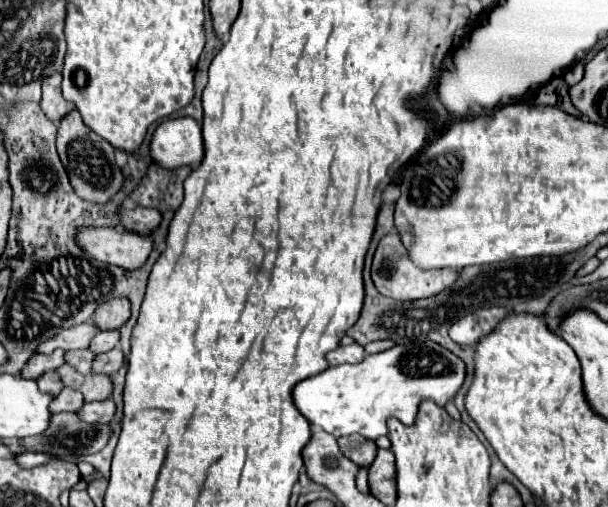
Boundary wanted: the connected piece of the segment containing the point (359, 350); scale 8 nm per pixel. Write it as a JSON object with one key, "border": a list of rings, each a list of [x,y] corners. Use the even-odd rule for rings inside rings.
{"border":[[[347,345],[347,347],[337,347],[335,351],[327,353],[327,361],[329,365],[341,365],[341,363],[359,363],[365,357],[365,349],[363,345]]]}

